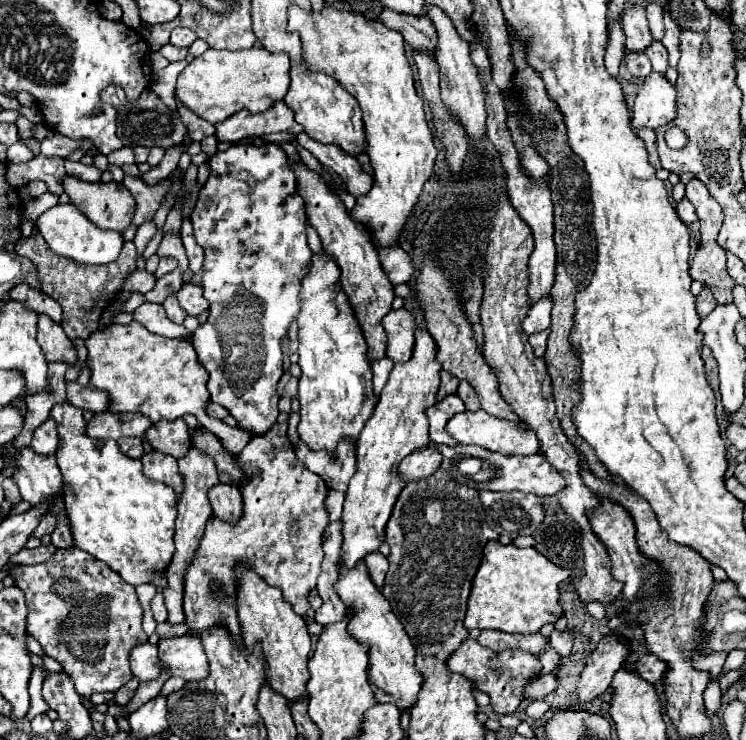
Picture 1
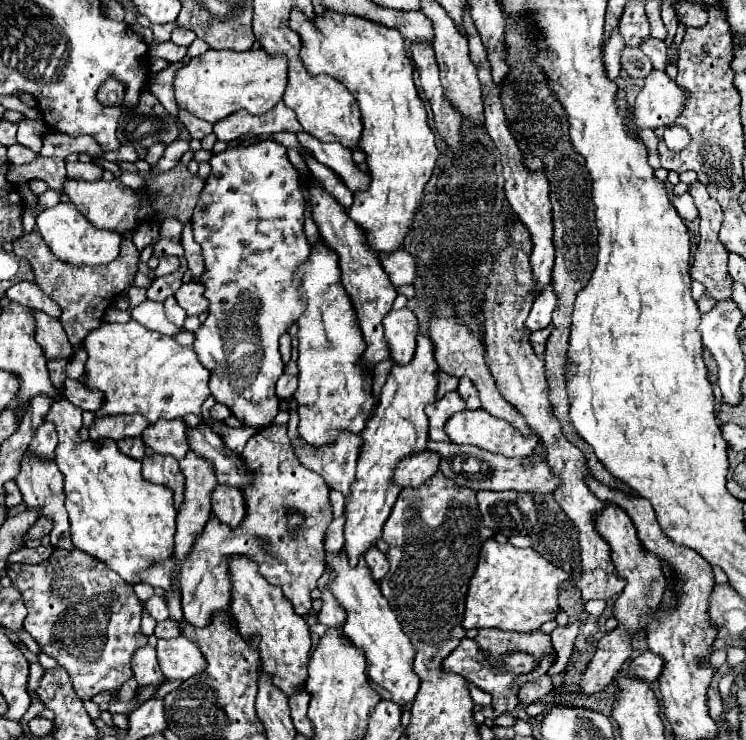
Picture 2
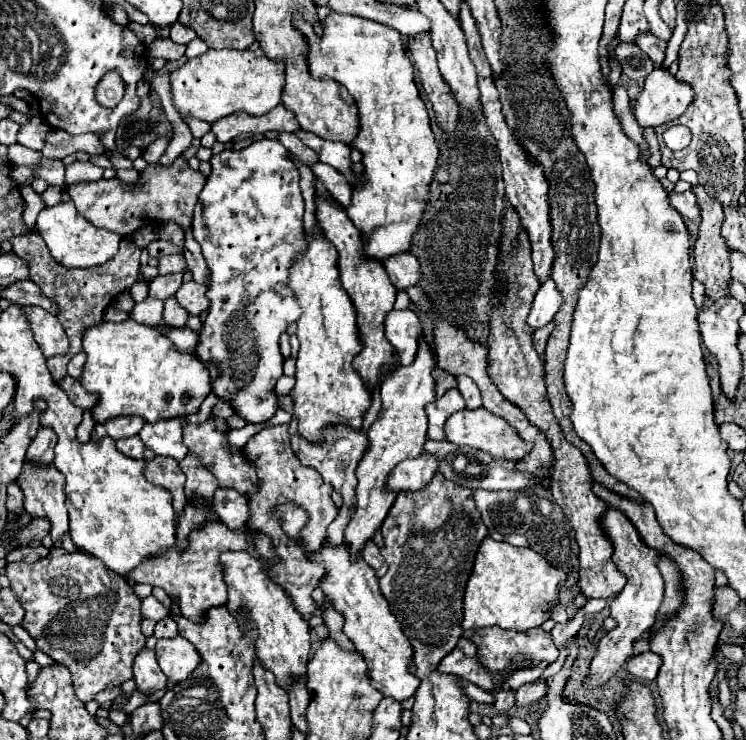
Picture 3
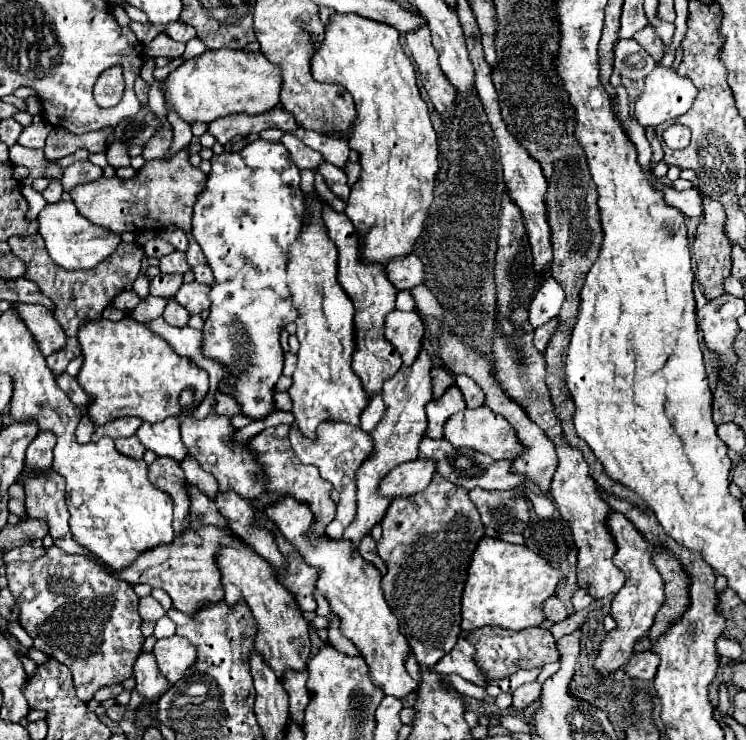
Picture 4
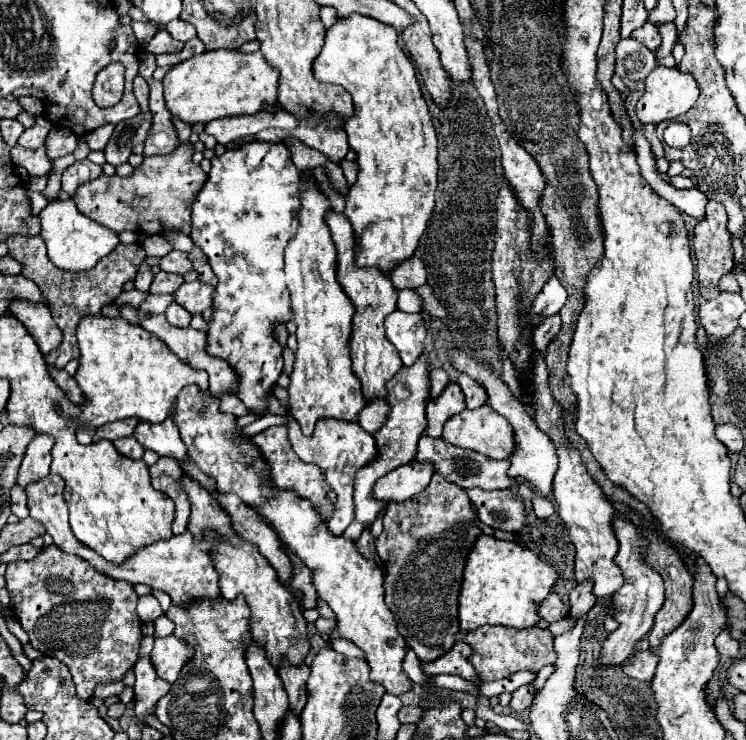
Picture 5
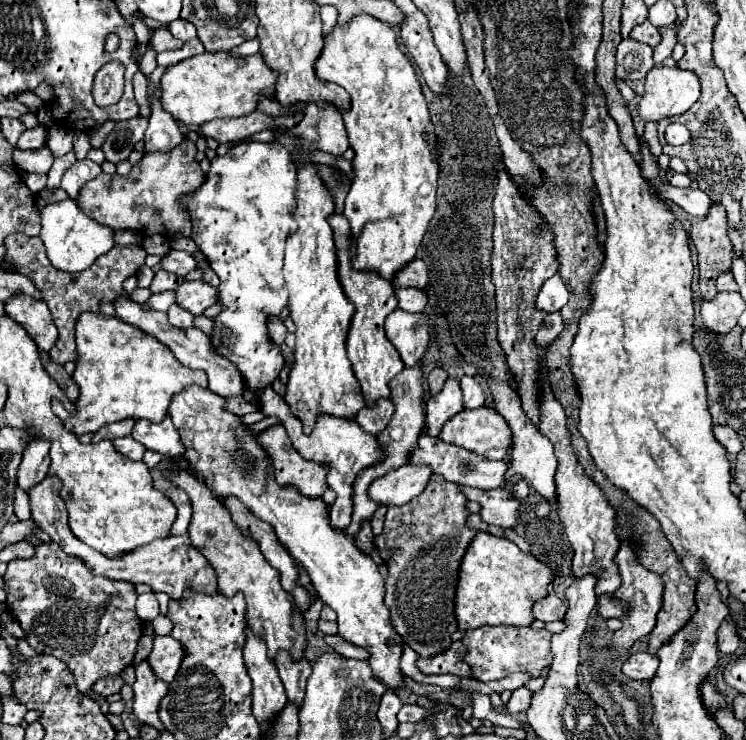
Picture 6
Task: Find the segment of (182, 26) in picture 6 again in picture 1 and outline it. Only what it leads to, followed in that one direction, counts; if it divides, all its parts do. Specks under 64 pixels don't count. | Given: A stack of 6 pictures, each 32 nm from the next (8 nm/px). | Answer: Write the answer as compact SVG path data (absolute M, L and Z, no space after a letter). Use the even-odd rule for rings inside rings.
M176 28L176 30L172 30L172 36L170 36L170 44L174 44L174 46L186 46L188 48L194 40L196 40L196 34L188 28Z

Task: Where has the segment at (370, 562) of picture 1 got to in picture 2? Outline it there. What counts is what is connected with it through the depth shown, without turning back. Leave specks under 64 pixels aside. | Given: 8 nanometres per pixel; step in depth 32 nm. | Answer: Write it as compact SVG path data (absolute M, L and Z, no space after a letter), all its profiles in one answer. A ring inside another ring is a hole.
M372 546L372 548L368 548L368 552L364 552L364 560L370 566L376 582L380 582L380 578L388 572L388 562L386 562L384 554L376 546Z

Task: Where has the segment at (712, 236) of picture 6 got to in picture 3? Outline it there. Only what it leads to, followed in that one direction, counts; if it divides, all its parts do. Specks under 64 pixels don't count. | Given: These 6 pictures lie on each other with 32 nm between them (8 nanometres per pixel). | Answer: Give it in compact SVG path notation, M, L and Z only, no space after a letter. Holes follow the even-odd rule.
M702 185L692 186L692 190L696 194L702 215L700 228L698 228L698 240L694 244L694 264L696 264L694 278L706 286L708 298L718 300L728 294L728 280L730 280L730 248L728 244L724 244L724 238L720 236L724 212L722 212L722 204L708 196Z

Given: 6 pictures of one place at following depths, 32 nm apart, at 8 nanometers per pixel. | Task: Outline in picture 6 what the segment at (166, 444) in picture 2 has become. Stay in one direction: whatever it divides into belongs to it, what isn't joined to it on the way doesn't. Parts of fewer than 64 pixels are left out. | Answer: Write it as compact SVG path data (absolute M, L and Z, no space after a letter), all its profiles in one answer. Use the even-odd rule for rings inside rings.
M168 414L158 424L154 424L150 420L136 420L132 438L138 440L140 444L144 444L148 450L156 450L170 458L178 458L184 454L184 446L180 442L180 436L178 436L176 428L172 426L172 420Z

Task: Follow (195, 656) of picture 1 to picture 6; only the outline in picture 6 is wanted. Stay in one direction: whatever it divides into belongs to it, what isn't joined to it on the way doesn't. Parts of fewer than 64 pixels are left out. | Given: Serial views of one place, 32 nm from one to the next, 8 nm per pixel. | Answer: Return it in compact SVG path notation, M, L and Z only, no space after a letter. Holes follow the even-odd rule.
M156 636L152 654L148 656L148 664L160 680L172 682L180 668L182 658L184 658L182 644L178 644L172 636Z

